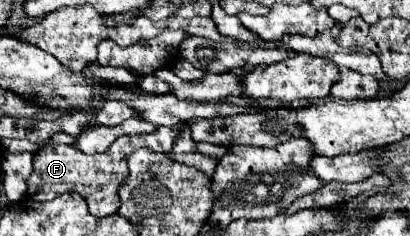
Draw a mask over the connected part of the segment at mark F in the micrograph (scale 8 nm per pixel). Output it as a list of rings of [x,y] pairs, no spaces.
[[[158,128],[152,134],[122,136],[106,152],[94,154],[94,156],[86,156],[82,150],[78,150],[74,146],[46,144],[42,150],[38,150],[34,154],[34,172],[28,178],[28,196],[36,202],[46,202],[58,194],[74,190],[86,200],[92,216],[96,216],[96,218],[112,216],[120,208],[118,188],[120,188],[120,182],[124,182],[124,174],[128,174],[128,154],[132,154],[132,150],[138,150],[138,148],[170,152],[178,134],[180,134],[180,130],[176,130],[176,128],[172,128],[172,130]]]

